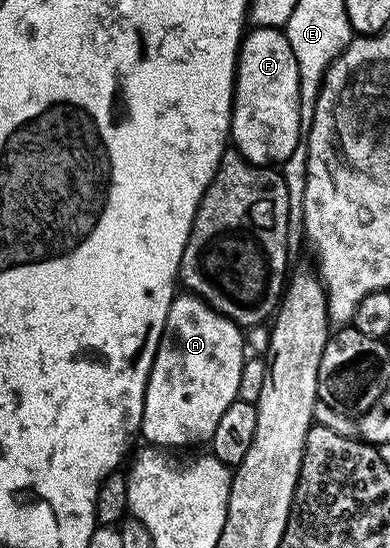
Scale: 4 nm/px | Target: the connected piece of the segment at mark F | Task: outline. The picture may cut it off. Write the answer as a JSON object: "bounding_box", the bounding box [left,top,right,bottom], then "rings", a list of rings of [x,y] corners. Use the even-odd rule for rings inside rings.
{"bounding_box":[230,27,300,166],"rings":[[[253,27],[240,42],[240,54],[236,58],[236,83],[232,90],[232,126],[230,129],[230,140],[235,151],[244,156],[251,164],[261,166],[280,166],[285,160],[290,158],[294,148],[300,143],[299,138],[299,70],[298,62],[295,61],[294,53],[290,48],[285,33],[278,28],[258,28]]]}

